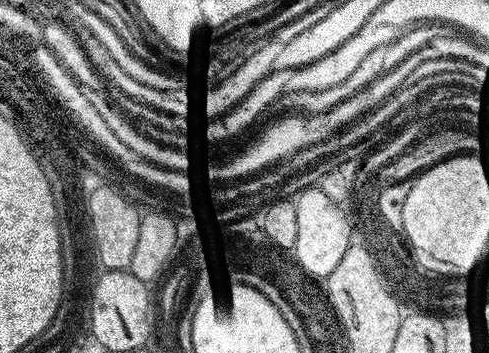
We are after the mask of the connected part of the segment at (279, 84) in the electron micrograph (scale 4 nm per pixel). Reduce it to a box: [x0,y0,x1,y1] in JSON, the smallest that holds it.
[204,21,390,143]

